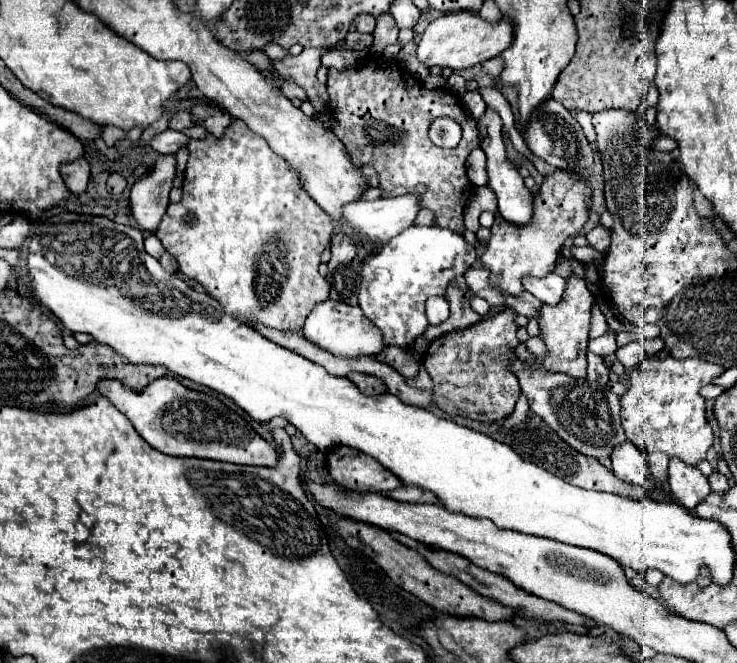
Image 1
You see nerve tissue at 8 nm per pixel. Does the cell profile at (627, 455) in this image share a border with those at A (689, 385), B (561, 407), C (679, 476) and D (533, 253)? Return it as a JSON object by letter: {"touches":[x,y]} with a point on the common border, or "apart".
{"A":{"touches":[644,455]},"B":{"touches":[617,447]},"C":"apart","D":"apart"}

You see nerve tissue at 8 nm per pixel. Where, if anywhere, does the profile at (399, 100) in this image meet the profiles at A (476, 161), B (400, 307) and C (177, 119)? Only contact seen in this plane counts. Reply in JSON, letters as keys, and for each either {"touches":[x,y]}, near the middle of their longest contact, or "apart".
{"A":{"touches":[466,167]},"B":{"touches":[447,228]},"C":"apart"}

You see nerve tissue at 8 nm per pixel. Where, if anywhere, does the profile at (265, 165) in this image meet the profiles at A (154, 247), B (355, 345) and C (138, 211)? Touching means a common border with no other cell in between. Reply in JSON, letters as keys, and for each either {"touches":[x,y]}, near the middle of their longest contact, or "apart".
{"A":{"touches":[160,241]},"B":{"touches":[311,311]},"C":{"touches":[162,218]}}

